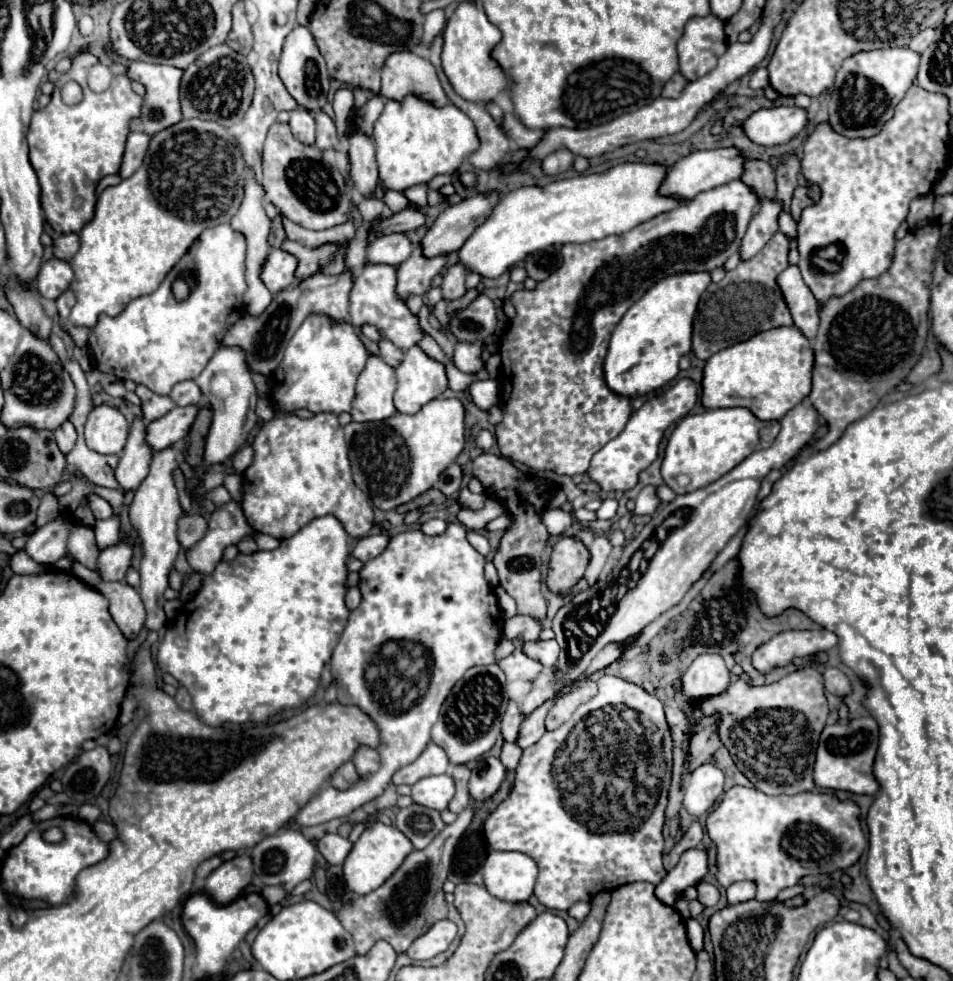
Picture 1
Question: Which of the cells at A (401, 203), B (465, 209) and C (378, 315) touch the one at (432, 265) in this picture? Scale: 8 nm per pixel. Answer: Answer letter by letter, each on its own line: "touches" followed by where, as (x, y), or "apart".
A: apart
B: touches (427, 257)
C: touches (395, 286)

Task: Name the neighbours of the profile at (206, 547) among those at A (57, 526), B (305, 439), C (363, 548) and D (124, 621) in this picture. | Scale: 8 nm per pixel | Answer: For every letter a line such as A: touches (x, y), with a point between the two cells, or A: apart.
A: apart
B: touches (247, 519)
C: apart
D: apart

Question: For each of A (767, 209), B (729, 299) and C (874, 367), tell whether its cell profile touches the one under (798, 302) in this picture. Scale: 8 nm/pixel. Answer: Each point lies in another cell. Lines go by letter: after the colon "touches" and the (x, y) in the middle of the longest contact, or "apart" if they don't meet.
A: apart
B: touches (782, 295)
C: touches (818, 325)

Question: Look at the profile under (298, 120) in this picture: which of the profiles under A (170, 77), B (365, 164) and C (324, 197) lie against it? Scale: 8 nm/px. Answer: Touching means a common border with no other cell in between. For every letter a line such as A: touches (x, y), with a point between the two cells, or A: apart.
A: apart
B: apart
C: touches (296, 136)

